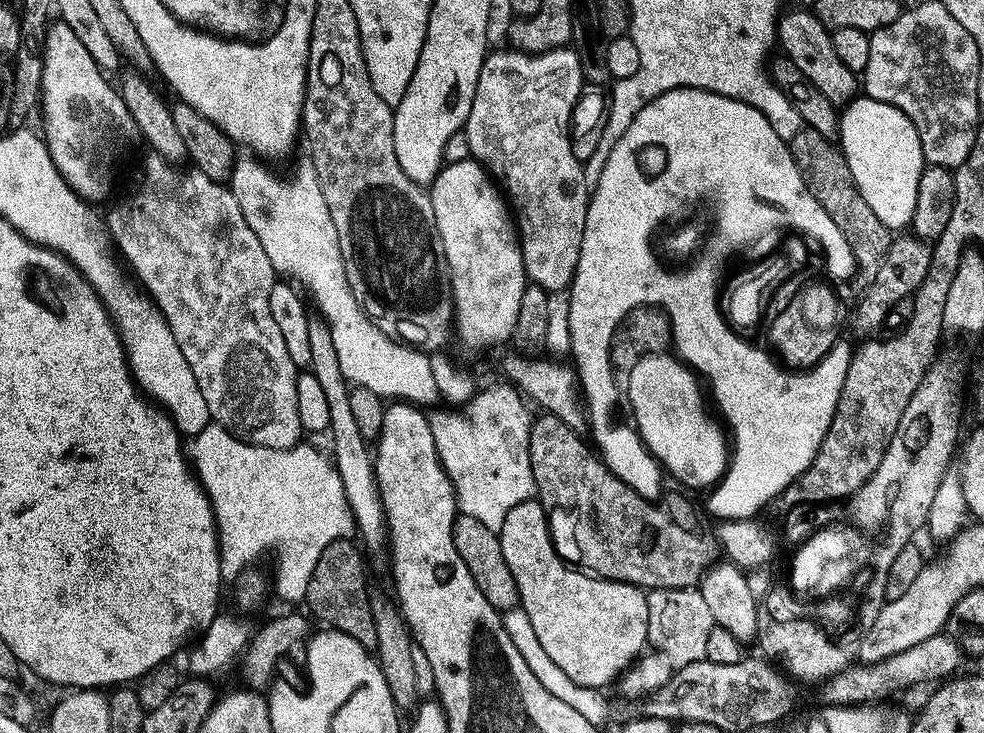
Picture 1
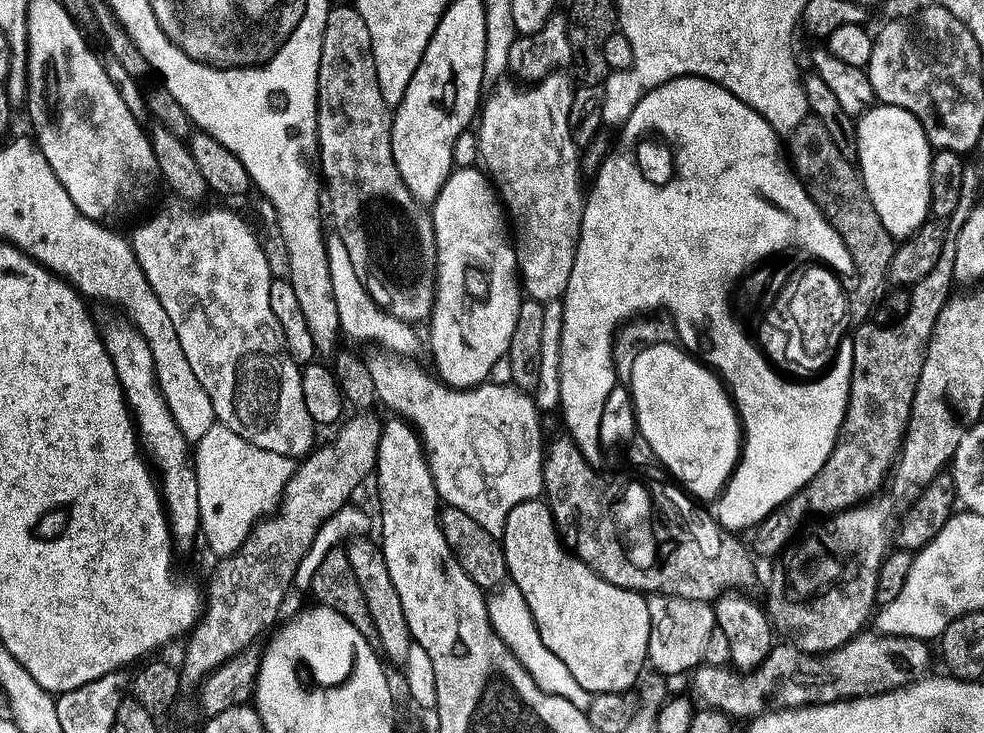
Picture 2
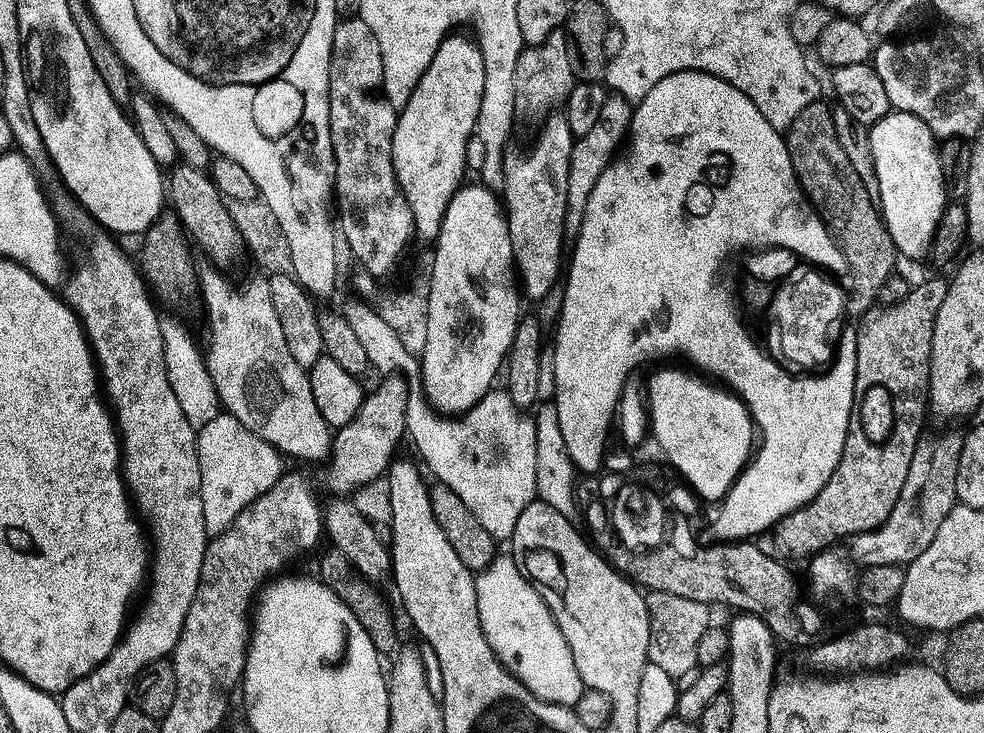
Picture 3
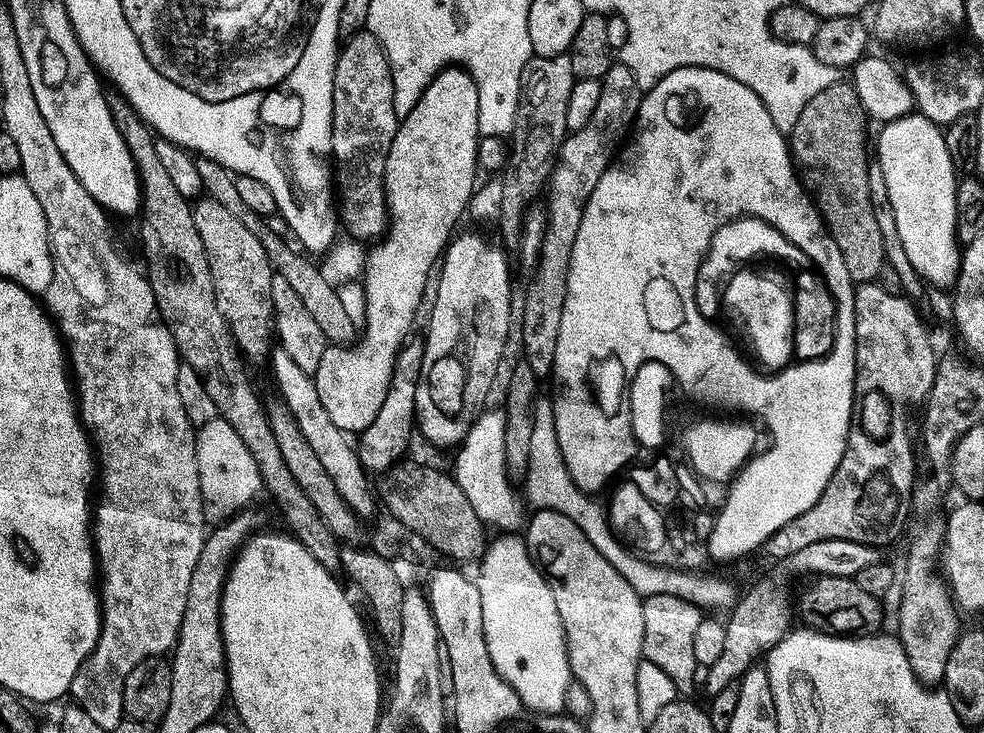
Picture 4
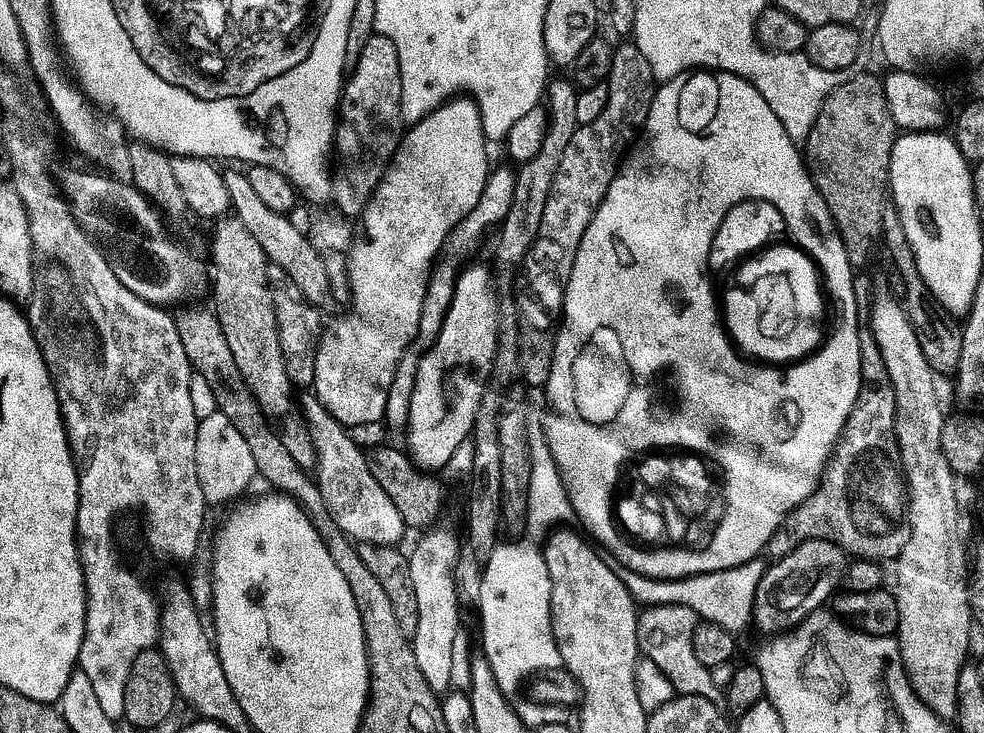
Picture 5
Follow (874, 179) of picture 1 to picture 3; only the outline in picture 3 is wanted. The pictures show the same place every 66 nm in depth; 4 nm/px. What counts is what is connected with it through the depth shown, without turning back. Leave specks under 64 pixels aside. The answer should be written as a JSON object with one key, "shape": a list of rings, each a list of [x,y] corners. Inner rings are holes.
{"shape":[[[899,111],[871,125],[870,135],[880,187],[878,207],[894,246],[901,257],[909,256],[912,260],[927,257],[933,251],[936,231],[950,203],[938,139],[926,123]]]}

